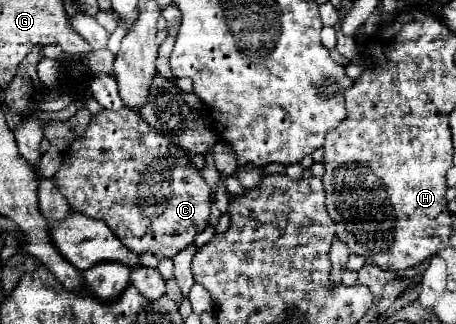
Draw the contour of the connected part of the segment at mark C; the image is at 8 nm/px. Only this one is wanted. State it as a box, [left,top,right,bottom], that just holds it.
[52,108,210,258]

